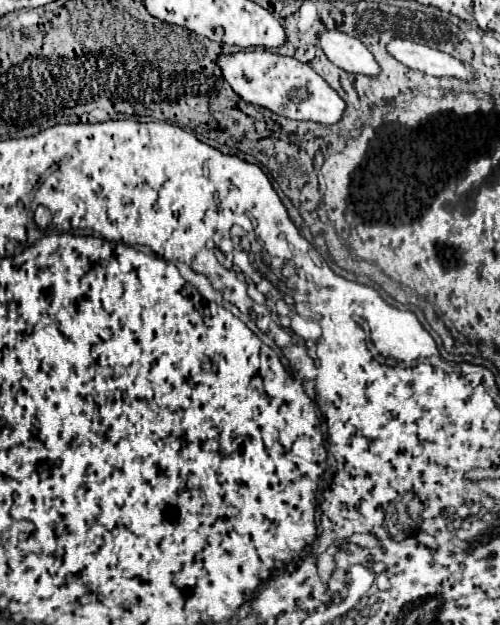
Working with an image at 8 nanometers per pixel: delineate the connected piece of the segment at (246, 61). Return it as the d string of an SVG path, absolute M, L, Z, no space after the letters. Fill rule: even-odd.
M265 49L239 51L235 55L219 55L217 65L223 71L223 77L229 81L233 91L243 97L247 103L271 109L277 115L297 121L315 121L325 125L335 125L345 113L345 101L331 89L321 75L317 75L305 63L269 53Z

